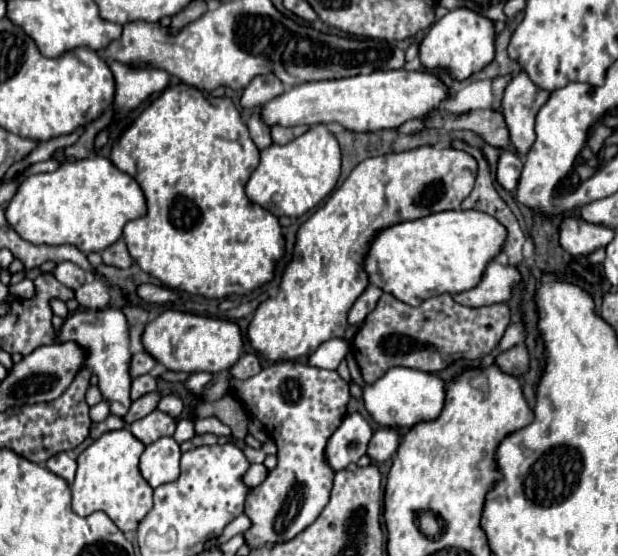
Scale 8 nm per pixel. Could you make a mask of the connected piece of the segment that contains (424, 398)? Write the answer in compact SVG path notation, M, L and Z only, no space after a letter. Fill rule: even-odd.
M391 367L383 377L375 383L359 383L363 389L365 409L369 411L371 419L381 427L413 427L419 421L435 419L445 401L443 381L431 373L415 371L407 367Z

